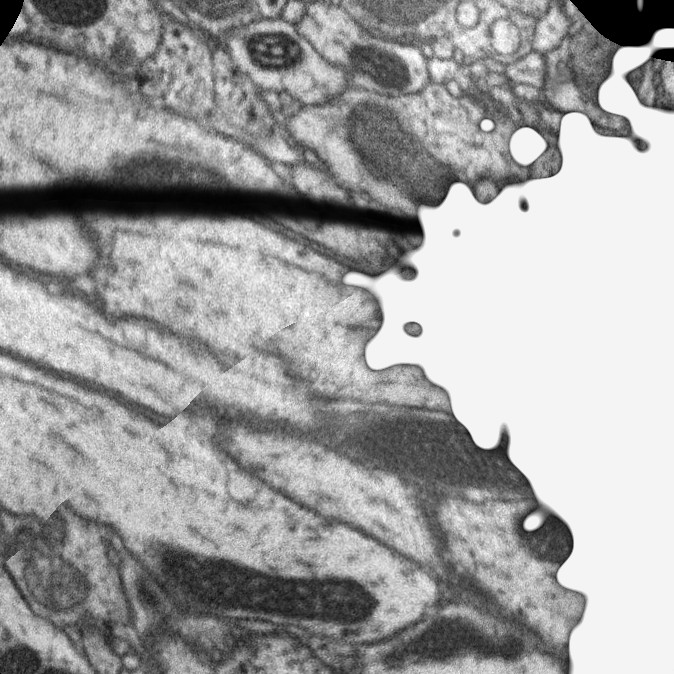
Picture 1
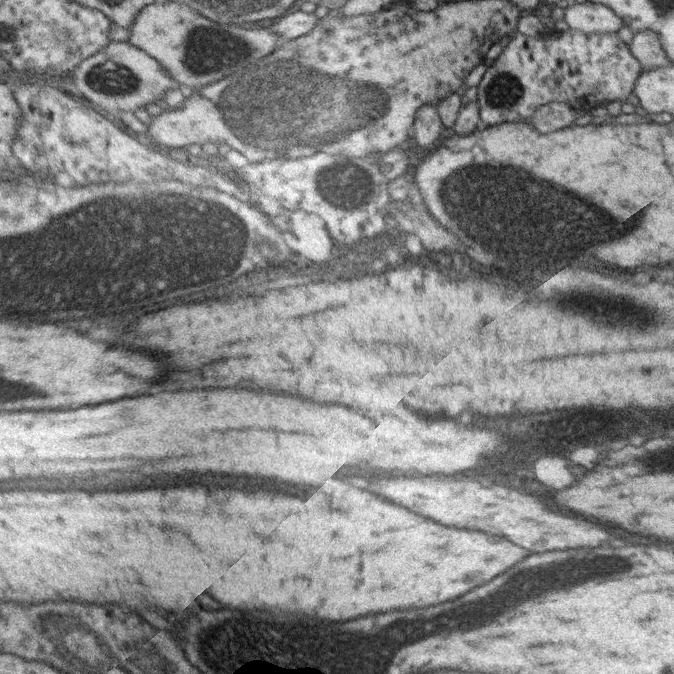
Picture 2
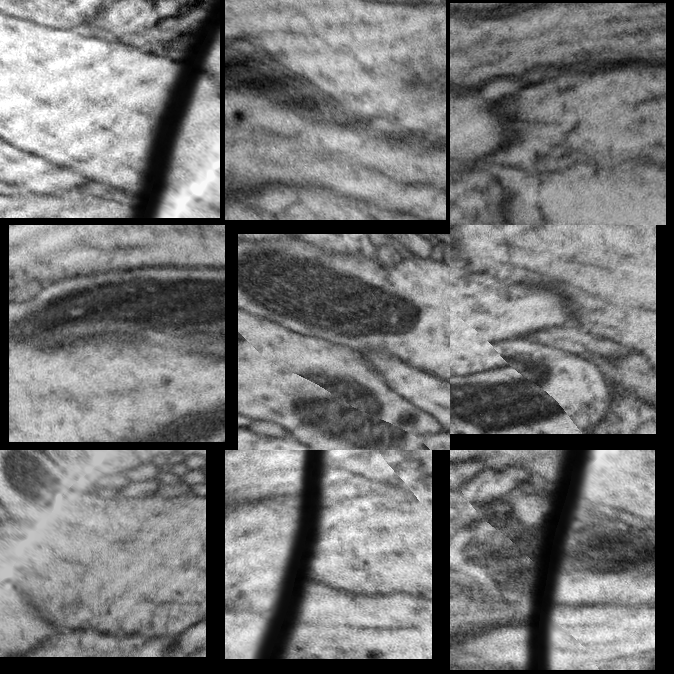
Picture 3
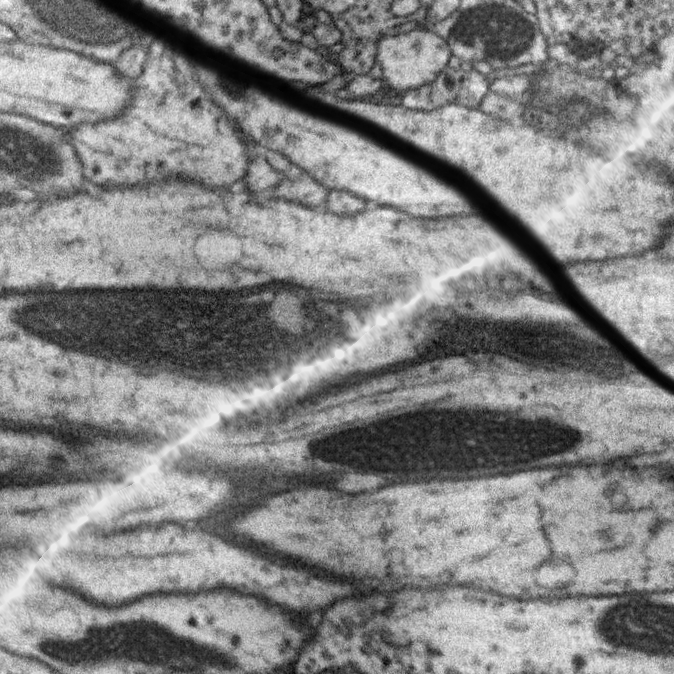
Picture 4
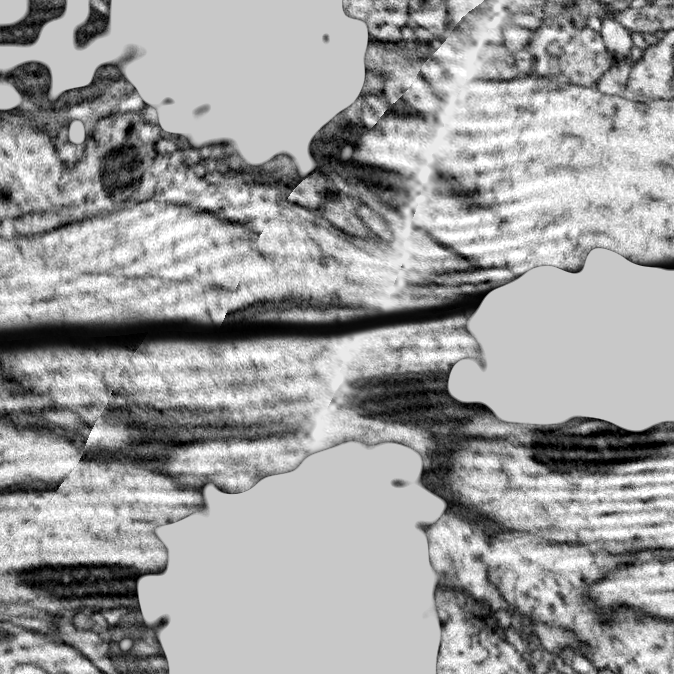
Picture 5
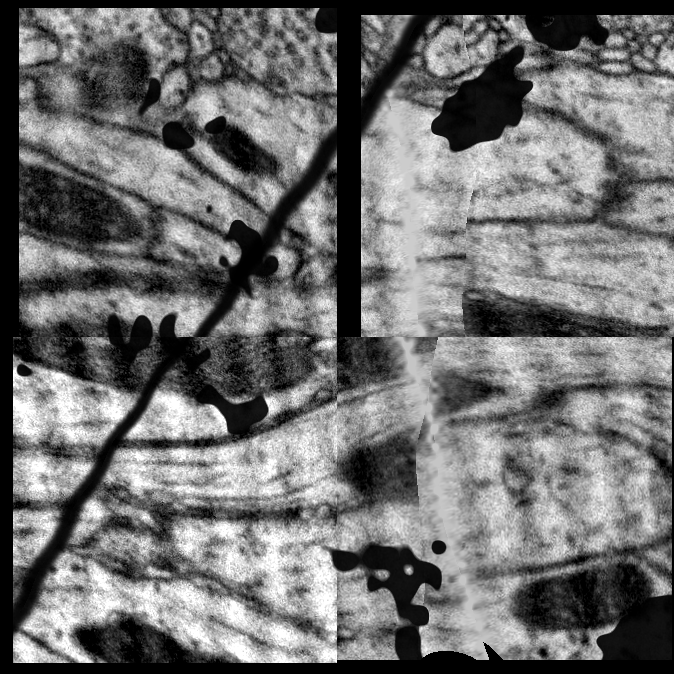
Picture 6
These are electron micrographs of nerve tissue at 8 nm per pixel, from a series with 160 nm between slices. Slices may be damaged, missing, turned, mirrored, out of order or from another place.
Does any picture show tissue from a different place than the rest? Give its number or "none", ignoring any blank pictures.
none

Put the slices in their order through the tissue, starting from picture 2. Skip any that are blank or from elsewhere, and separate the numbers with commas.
2, 1, 5, 4, 6, 3

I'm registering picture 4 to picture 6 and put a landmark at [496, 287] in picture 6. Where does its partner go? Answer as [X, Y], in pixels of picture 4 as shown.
[528, 283]

